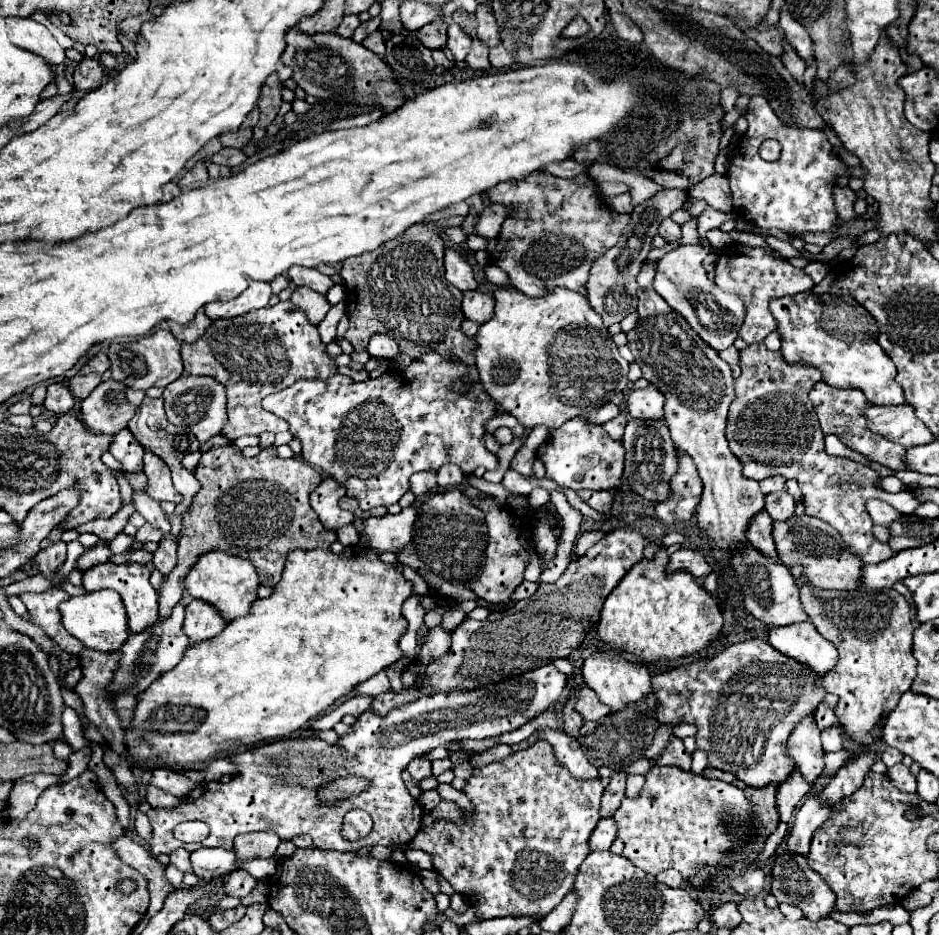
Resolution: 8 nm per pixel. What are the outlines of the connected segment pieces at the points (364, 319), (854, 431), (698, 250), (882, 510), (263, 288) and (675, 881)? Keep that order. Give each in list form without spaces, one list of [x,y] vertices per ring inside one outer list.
[[[453,216],[428,224],[420,222],[406,230],[406,234],[378,246],[378,250],[342,262],[340,276],[348,292],[346,316],[350,320],[344,338],[354,346],[354,352],[364,352],[372,334],[388,332],[396,338],[402,354],[412,358],[424,352],[446,354],[448,358],[466,362],[470,378],[478,378],[472,356],[476,342],[460,330],[460,322],[464,320],[460,308],[462,292],[444,278],[444,252],[424,252],[442,250],[440,232],[446,226],[460,226],[464,220],[464,216]]]
[[[818,382],[814,386],[814,390],[810,390],[810,402],[816,406],[816,414],[822,426],[824,434],[836,434],[848,448],[860,452],[862,456],[866,456],[870,462],[878,462],[890,470],[908,470],[906,468],[906,448],[900,444],[894,444],[888,438],[882,438],[880,434],[872,432],[868,428],[868,420],[864,416],[864,410],[868,406],[872,406],[872,402],[866,400],[866,394],[858,388],[834,388],[828,386],[826,382]]]
[[[676,246],[672,252],[666,252],[656,262],[656,278],[654,290],[676,310],[686,322],[698,332],[698,336],[714,346],[714,350],[724,350],[732,346],[738,336],[738,330],[744,320],[744,304],[736,294],[728,294],[720,290],[712,280],[708,280],[706,270],[702,268],[702,260],[708,254],[704,246]]]
[[[878,500],[868,502],[866,508],[870,510],[870,517],[874,520],[874,524],[884,526],[884,528],[890,528],[890,524],[892,524],[894,520],[900,520],[900,516],[902,516],[902,514],[900,514],[898,510],[894,510],[890,504],[878,502]]]
[[[250,282],[250,286],[240,296],[236,296],[234,300],[210,302],[204,306],[204,310],[206,310],[210,320],[234,318],[234,316],[246,314],[250,310],[258,310],[258,308],[268,306],[270,296],[272,296],[272,290],[270,290],[268,282]]]
[[[664,870],[664,872],[660,872],[656,876],[656,880],[668,884],[670,888],[680,888],[684,884],[684,878],[682,878],[682,874],[678,870]]]

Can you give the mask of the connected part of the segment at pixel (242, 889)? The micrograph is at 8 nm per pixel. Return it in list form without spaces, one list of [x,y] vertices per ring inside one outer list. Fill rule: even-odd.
[[[234,870],[230,876],[226,876],[224,892],[230,896],[246,896],[256,886],[256,880],[246,870]]]

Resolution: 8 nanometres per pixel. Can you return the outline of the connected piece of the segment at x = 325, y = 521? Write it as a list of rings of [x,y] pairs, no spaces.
[[[324,478],[320,482],[320,486],[312,492],[310,506],[318,514],[324,528],[338,530],[340,526],[350,524],[354,520],[354,516],[350,512],[346,512],[338,506],[338,500],[344,494],[346,494],[346,490],[342,490],[342,486],[338,486],[338,482],[334,482],[332,478]]]

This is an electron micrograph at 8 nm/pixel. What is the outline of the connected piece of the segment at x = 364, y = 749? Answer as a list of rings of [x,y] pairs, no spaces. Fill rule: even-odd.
[[[546,664],[518,678],[508,678],[506,682],[486,686],[482,690],[456,690],[454,694],[434,694],[420,698],[418,702],[392,710],[392,714],[386,714],[386,718],[376,718],[376,714],[366,710],[352,726],[354,734],[340,738],[338,744],[328,744],[316,736],[302,738],[298,734],[234,754],[230,758],[238,764],[238,774],[228,784],[202,782],[186,798],[182,798],[178,808],[152,808],[148,812],[152,824],[152,854],[170,854],[176,848],[186,848],[192,852],[200,846],[232,850],[234,838],[238,834],[258,830],[274,832],[280,840],[294,840],[296,836],[308,834],[316,848],[336,852],[356,852],[364,846],[376,844],[406,846],[420,832],[424,816],[422,806],[410,796],[400,776],[408,762],[454,740],[482,740],[512,732],[544,710],[552,708],[560,700],[566,686],[568,678],[554,664]],[[338,774],[360,774],[368,778],[372,786],[360,796],[352,796],[338,806],[318,806],[316,786],[330,782],[330,778]],[[357,808],[366,810],[372,816],[374,828],[364,840],[348,842],[340,836],[340,828],[345,814]],[[186,820],[206,822],[210,826],[210,836],[200,844],[184,844],[176,840],[172,830],[176,824]]]

